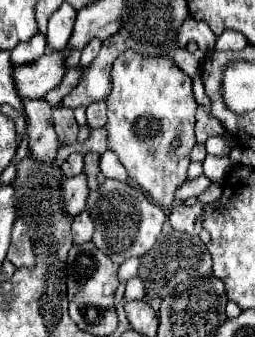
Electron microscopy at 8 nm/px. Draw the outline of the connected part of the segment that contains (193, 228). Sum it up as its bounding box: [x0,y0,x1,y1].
[169,203,203,235]

